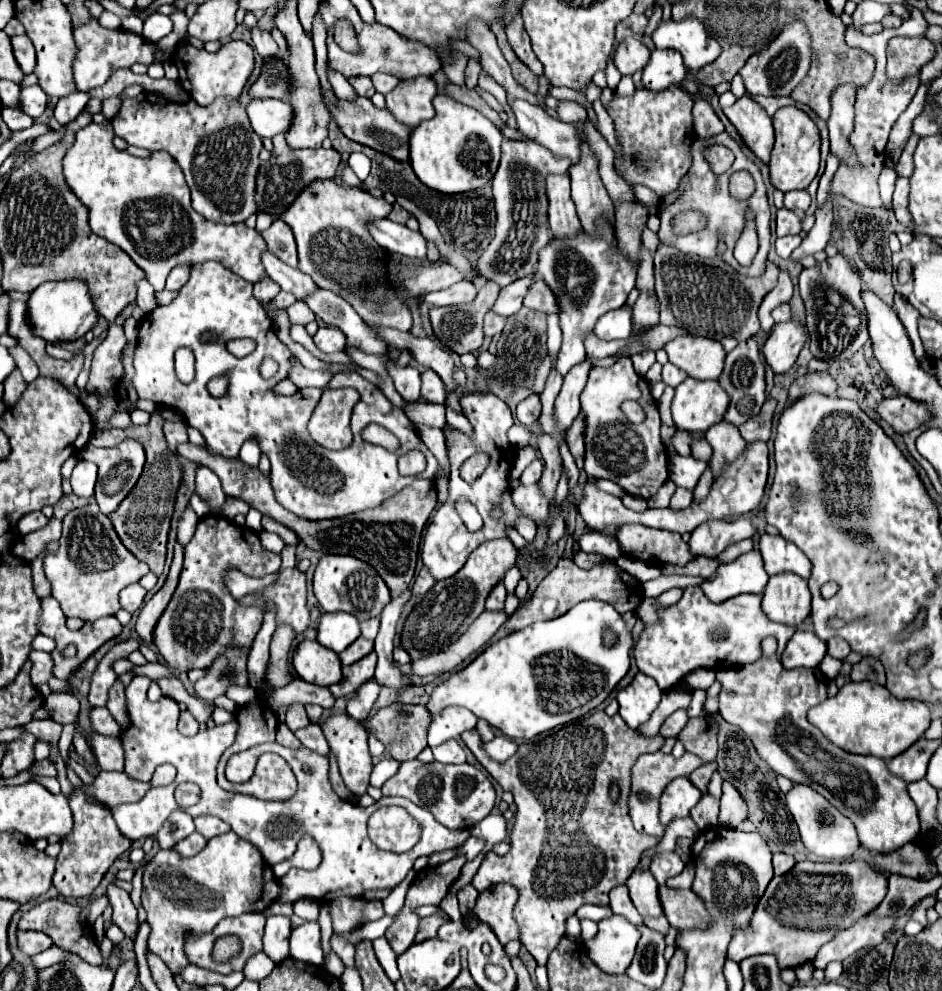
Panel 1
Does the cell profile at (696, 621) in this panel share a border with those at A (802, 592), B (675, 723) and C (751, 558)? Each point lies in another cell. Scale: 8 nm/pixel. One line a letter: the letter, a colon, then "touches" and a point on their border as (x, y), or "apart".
A: touches (770, 618)
B: apart
C: touches (728, 598)

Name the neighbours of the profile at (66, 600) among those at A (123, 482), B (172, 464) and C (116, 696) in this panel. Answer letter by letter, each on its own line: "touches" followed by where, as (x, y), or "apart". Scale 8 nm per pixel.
A: touches (99, 508)
B: touches (124, 546)
C: apart

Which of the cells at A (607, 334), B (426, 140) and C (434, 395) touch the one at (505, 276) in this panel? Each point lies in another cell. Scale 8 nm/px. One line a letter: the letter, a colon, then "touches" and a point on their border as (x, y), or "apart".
A: apart
B: touches (499, 161)
C: apart

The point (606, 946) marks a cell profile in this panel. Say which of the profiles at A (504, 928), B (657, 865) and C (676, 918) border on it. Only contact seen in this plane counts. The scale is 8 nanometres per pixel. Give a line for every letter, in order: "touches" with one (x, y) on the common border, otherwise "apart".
A: apart
B: apart
C: apart

